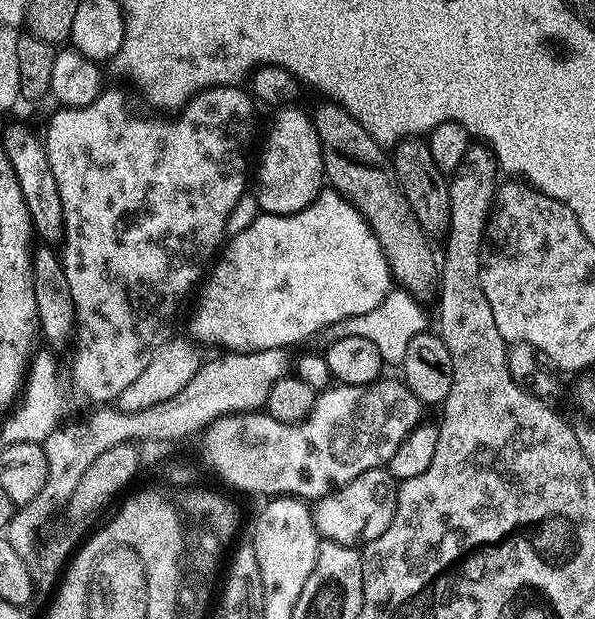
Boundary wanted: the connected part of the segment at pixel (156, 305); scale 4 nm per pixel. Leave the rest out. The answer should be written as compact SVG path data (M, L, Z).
M238 86L229 87L209 87L205 91L200 91L198 95L192 96L183 104L181 110L172 119L150 119L147 115L134 115L127 108L127 99L119 91L110 91L104 89L99 92L98 97L84 107L65 107L60 106L59 111L55 111L51 115L51 120L47 123L47 135L45 131L45 142L47 145L47 156L49 157L49 169L53 169L53 178L57 181L57 193L61 193L61 209L63 210L63 238L61 240L61 258L63 260L63 272L65 273L65 281L69 283L69 293L73 295L73 305L75 306L75 329L73 332L73 340L75 339L75 360L71 363L71 379L75 382L75 387L88 399L89 402L95 403L91 405L111 405L118 400L119 394L123 392L127 386L132 383L137 376L145 369L145 365L149 365L149 361L153 361L153 353L157 353L159 349L176 334L175 318L179 315L179 310L183 307L183 302L192 295L200 286L201 280L208 274L209 268L212 266L213 260L220 254L221 248L225 243L227 235L227 222L229 217L235 214L235 206L237 201L244 198L247 187L247 150L251 147L251 138L255 135L255 107L252 96L246 90L240 89Z

